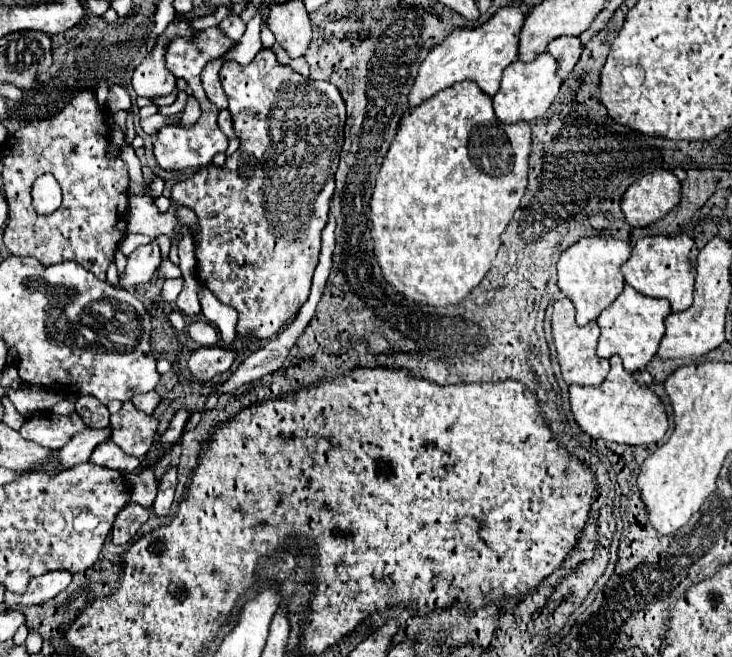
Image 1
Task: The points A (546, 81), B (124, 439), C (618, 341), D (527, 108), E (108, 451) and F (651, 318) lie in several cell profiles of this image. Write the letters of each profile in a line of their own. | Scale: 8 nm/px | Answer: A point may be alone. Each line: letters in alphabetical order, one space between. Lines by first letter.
A D
B
C F
E

